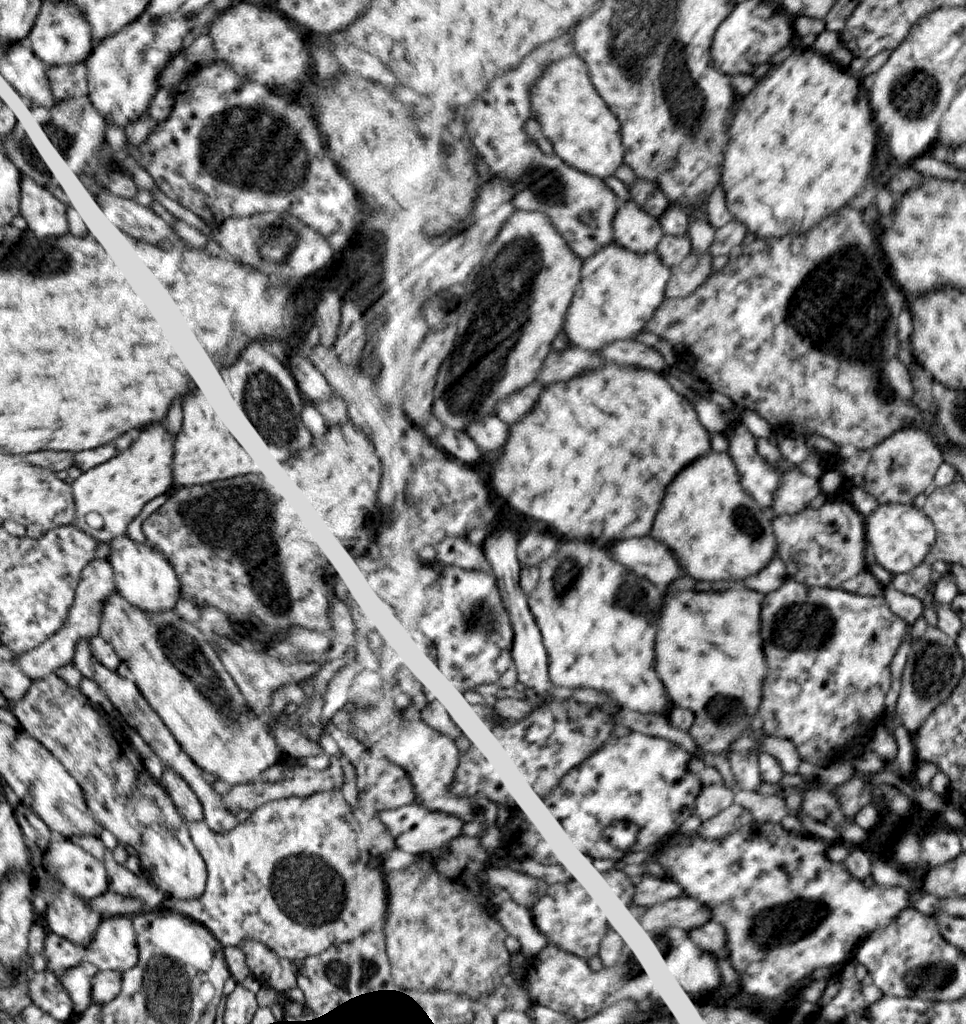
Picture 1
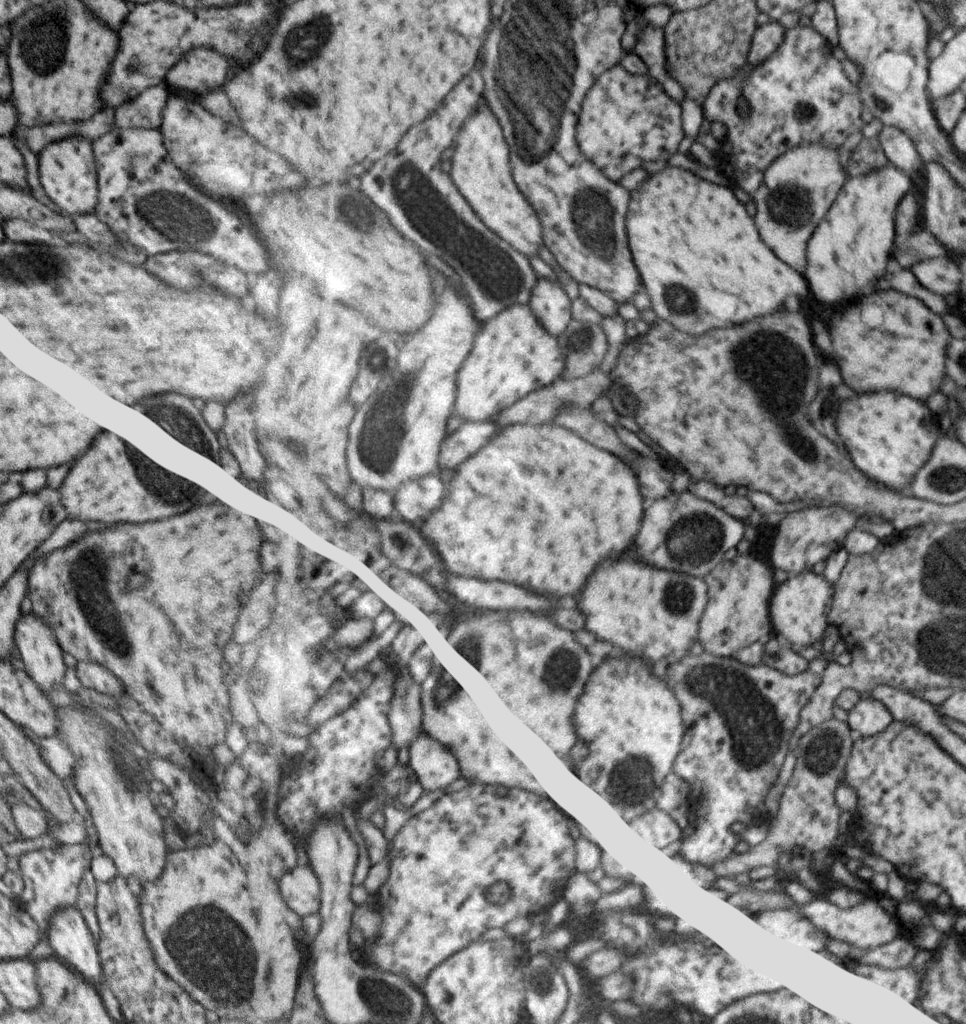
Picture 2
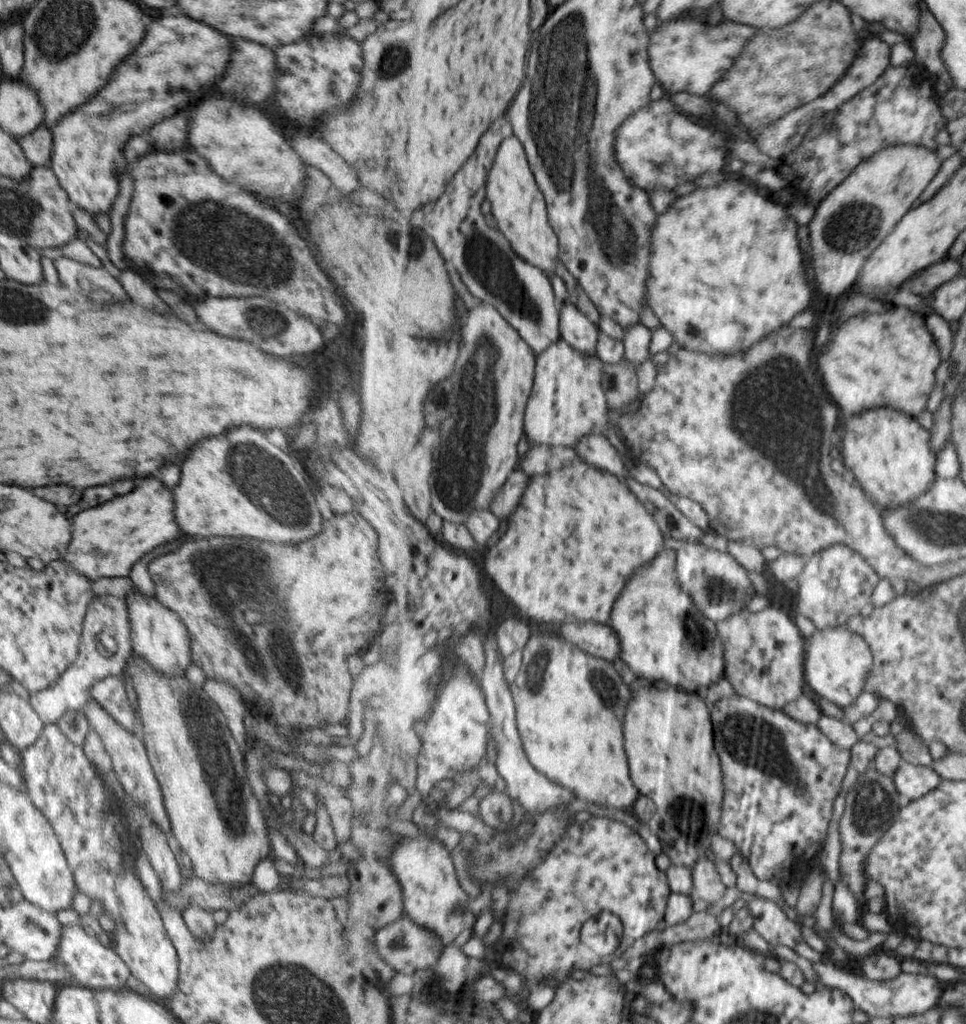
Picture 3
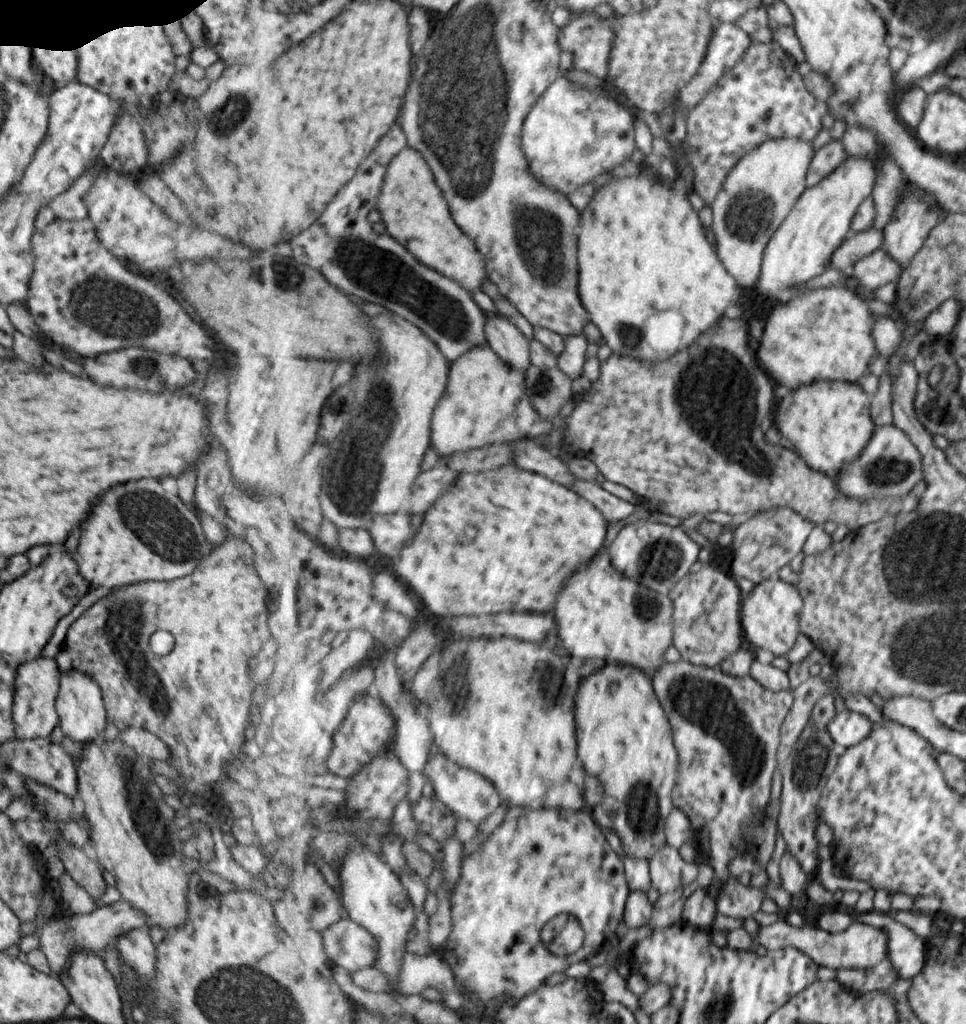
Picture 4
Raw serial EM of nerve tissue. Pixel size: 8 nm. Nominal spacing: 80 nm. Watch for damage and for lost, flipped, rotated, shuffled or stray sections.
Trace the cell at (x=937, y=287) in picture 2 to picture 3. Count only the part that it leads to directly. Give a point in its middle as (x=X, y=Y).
(x=954, y=300)

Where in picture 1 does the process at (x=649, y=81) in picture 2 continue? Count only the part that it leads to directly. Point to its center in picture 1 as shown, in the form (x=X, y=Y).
(x=749, y=35)

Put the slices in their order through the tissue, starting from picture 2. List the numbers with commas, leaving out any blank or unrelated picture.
2, 4, 3, 1

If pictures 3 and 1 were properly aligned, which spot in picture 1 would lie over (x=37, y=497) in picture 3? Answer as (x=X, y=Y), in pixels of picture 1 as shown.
(x=43, y=465)

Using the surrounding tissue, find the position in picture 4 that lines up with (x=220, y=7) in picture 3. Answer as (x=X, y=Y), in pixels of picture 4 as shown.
(x=97, y=73)

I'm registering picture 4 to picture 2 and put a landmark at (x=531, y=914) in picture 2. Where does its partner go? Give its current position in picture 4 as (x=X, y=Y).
(x=598, y=953)

